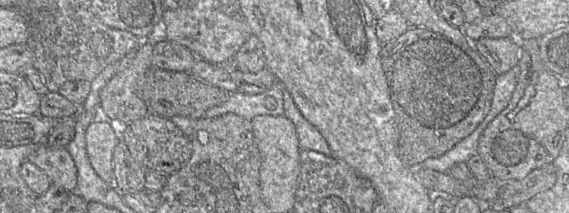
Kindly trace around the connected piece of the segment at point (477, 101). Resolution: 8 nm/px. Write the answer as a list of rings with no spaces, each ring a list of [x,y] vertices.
[[[410,27],[397,39],[382,45],[381,65],[399,131],[397,153],[408,168],[417,169],[427,159],[448,152],[470,136],[490,112],[497,75],[476,51],[475,43],[455,42],[425,28]]]

